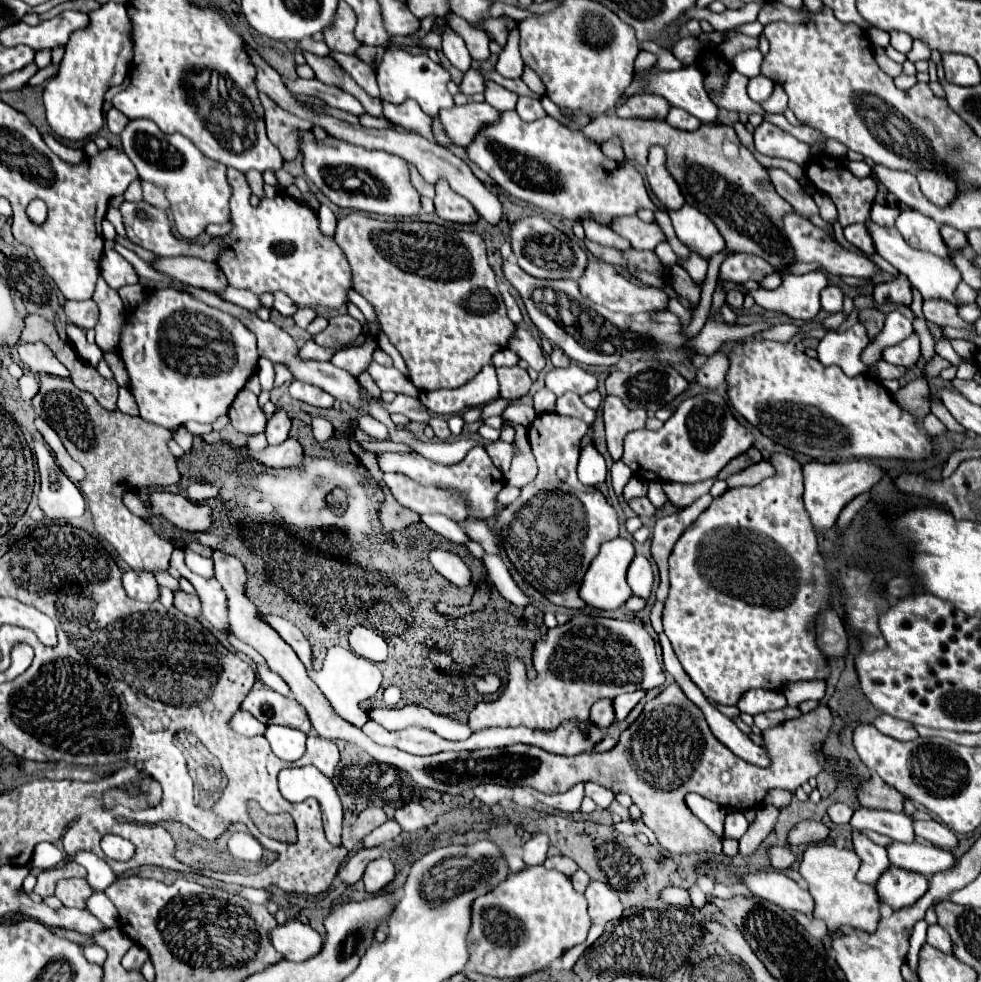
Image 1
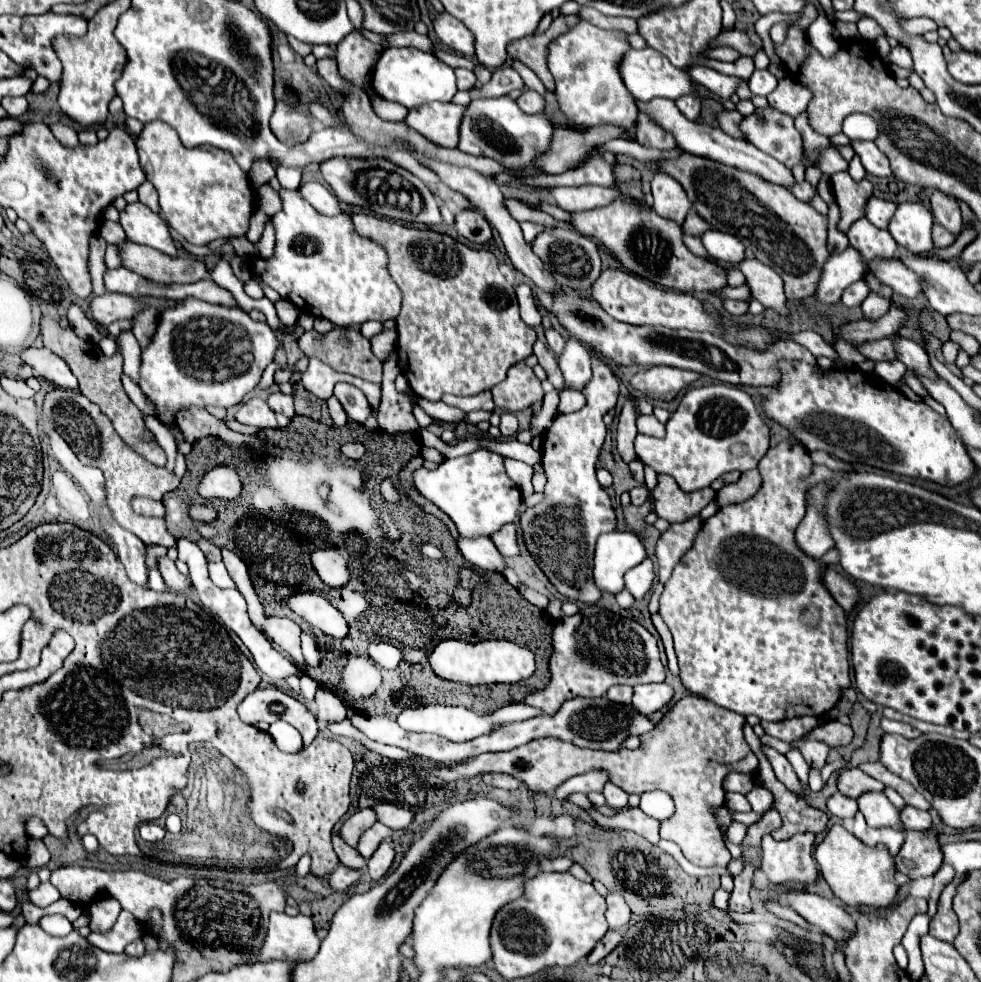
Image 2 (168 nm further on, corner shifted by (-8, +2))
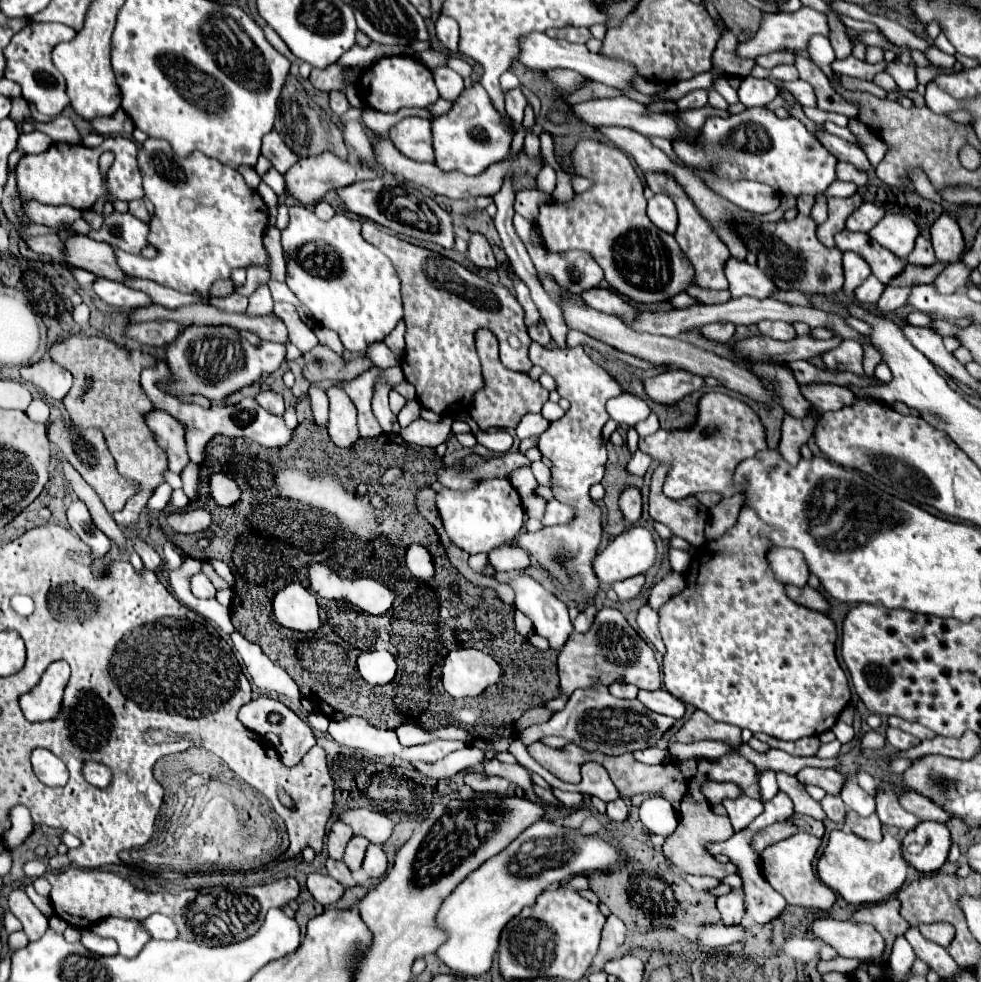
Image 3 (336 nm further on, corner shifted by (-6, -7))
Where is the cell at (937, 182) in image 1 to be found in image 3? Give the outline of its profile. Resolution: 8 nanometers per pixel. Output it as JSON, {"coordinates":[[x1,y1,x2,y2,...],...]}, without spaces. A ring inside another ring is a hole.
{"coordinates":[[942,213,932,223,930,233,932,233,932,245,938,261,946,261,946,263,960,261,960,255,964,251,964,239,954,217,950,217,948,213]]}

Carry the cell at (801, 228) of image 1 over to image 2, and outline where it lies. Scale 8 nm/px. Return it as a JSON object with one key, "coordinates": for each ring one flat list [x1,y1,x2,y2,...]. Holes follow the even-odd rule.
{"coordinates":[[894,258,868,262,868,272,878,276,882,284,892,286,896,294,902,294,906,298,914,298,924,290,922,280,910,268,904,268,900,260]]}

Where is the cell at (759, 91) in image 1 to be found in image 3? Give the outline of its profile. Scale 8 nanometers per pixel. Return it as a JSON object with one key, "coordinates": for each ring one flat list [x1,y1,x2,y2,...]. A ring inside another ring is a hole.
{"coordinates":[[744,77,742,85,738,89,740,103,746,107,764,107,778,95,776,83,770,79,756,79,756,77]]}

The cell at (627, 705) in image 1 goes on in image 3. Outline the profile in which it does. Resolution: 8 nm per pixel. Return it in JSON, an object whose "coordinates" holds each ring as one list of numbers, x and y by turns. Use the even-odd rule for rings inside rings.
{"coordinates":[[658,689,658,691,640,691,638,693,638,701,648,707,654,713,660,715,668,715,674,719,680,719,684,715,684,703,678,701,674,695,670,695,666,689]]}

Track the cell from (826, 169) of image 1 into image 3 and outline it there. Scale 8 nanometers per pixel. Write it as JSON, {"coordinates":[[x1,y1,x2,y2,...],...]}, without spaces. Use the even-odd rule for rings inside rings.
{"coordinates":[[856,193,852,197,830,197,828,199,828,219,818,225,818,239,826,247,834,247,834,235,846,227,846,219,862,205,862,197]]}

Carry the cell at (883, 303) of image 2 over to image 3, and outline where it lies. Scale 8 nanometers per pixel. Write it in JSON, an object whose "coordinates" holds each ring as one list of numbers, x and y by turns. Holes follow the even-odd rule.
{"coordinates":[[886,287,880,301,876,303,876,311,880,315,888,315,906,303,910,287]]}

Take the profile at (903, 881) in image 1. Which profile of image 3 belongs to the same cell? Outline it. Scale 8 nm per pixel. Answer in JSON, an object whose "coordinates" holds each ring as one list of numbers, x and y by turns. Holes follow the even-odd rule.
{"coordinates":[[924,821,902,839,902,855,910,867,920,873,934,873,946,863,950,851,950,833,946,825]]}

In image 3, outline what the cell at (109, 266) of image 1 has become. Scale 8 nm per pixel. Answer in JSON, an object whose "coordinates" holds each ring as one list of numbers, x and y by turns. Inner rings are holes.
{"coordinates":[[96,279,94,283,94,293,108,303,110,307,120,307,120,309,136,309,136,307,146,307,152,305,150,295,144,291,136,291,124,283,116,283,110,279]]}

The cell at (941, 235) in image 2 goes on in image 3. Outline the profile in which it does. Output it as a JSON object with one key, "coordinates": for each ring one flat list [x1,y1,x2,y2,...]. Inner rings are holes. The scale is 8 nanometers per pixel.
{"coordinates":[[918,237,916,247,914,247,914,253,910,253,910,257,906,261,912,263,912,265,924,265,924,267,936,263,932,241,926,239,926,237]]}

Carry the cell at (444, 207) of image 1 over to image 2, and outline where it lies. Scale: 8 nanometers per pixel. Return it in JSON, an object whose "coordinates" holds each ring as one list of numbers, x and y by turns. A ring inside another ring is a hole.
{"coordinates":[[466,210,466,212,458,214,456,230,474,244,486,244,492,238,492,228,478,210]]}

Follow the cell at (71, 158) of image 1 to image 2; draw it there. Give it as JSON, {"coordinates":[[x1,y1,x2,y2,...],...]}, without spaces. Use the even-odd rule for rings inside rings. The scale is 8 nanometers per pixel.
{"coordinates":[[54,124,54,126,50,126,50,130,52,130,52,134,54,134,62,144,66,144,66,146,78,146,78,144,80,144,80,142,78,142,78,136,76,136,76,130,70,128,70,126]]}

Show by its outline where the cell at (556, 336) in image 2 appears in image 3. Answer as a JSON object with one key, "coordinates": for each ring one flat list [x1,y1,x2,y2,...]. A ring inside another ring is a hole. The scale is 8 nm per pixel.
{"coordinates":[[540,321,538,325,532,325,532,327,528,327,528,331,530,331,530,337,532,337,532,341,540,343,542,347,546,347,546,345,550,345,550,343,552,343,552,337,550,337,548,329,542,325,542,321]]}

